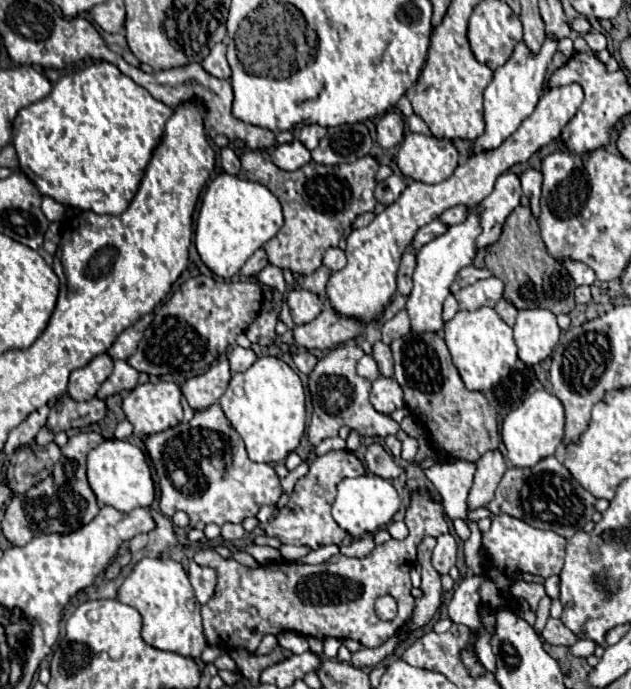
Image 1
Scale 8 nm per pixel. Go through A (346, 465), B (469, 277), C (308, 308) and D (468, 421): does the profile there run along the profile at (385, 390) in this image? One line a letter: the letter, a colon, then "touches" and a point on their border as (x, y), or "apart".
A: apart
B: apart
C: apart
D: touches (400, 388)

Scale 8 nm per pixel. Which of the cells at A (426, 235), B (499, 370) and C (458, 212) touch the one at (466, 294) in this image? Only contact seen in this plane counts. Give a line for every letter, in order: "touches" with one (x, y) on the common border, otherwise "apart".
A: apart
B: touches (477, 308)
C: apart

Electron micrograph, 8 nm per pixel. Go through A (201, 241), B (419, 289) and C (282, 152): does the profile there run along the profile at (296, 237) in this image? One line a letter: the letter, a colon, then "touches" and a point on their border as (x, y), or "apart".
A: touches (278, 202)
B: apart
C: touches (286, 170)

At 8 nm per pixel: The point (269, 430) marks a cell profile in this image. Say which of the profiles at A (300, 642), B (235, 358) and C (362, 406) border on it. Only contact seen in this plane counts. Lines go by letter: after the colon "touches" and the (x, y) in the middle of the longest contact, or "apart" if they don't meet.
A: apart
B: touches (247, 368)
C: touches (306, 424)

